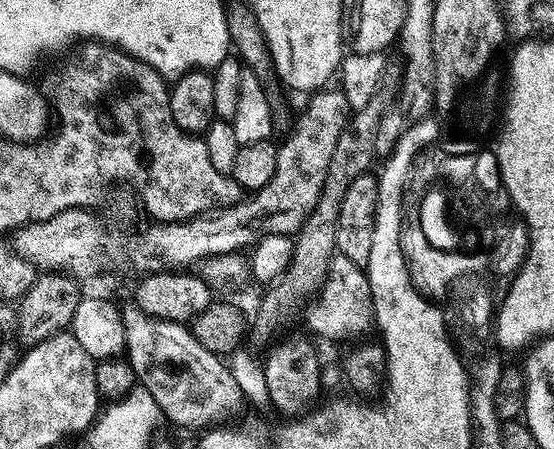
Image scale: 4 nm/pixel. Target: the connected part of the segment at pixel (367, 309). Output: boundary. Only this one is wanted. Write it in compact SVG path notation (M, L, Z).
M334 255L325 286L308 306L308 312L307 321L310 329L308 332L314 338L326 337L329 341L335 341L343 337L357 337L360 333L367 332L369 324L373 325L375 321L368 272L358 262Z

